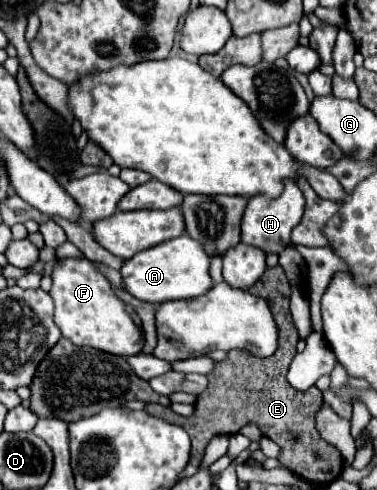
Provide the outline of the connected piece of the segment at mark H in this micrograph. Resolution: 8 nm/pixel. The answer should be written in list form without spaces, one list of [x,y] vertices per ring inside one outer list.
[[[285,182],[285,190],[279,198],[267,200],[265,196],[253,196],[247,202],[243,222],[241,222],[241,242],[249,246],[257,246],[263,252],[279,254],[291,244],[291,232],[301,222],[305,198],[295,182]]]

